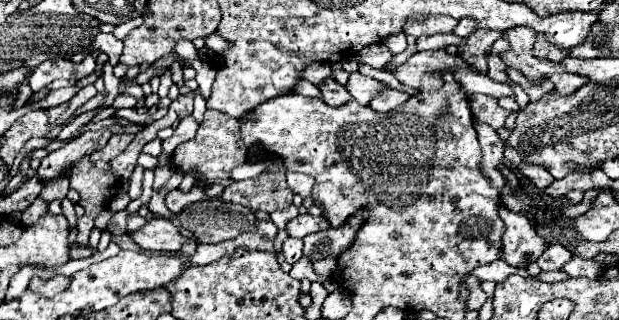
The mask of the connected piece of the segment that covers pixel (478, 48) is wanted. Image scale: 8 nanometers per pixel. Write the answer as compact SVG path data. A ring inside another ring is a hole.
M478 30L472 36L468 36L468 44L460 46L458 52L464 54L464 60L470 62L472 66L476 66L476 70L480 74L487 75L487 55L490 46L494 44L494 40L498 40L502 33L494 30Z

